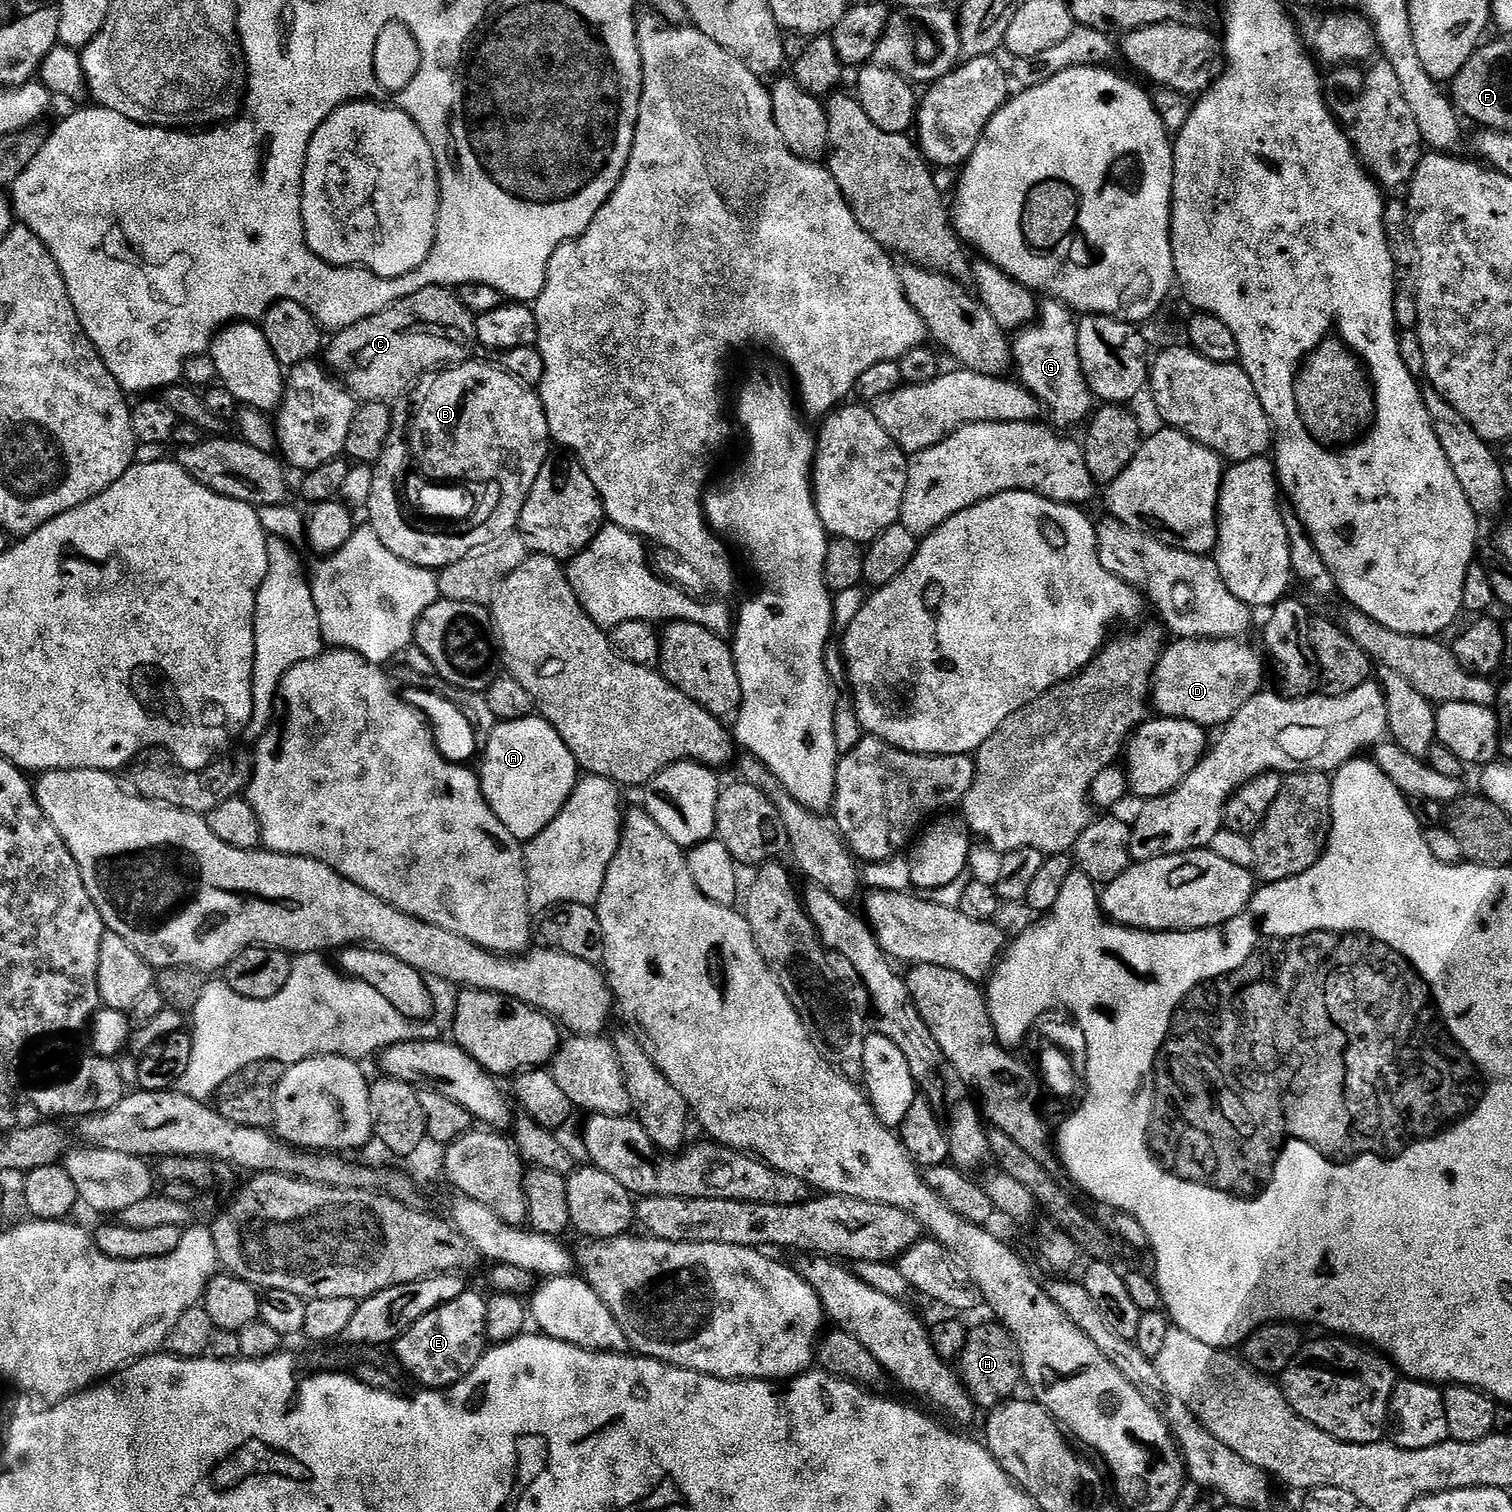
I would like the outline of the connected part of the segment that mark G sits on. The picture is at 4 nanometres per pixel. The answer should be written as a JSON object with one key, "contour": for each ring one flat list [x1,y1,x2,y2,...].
{"contour":[[1048,298,1039,305,1036,323,1029,324,1012,340,1014,372,1019,383,1038,397,1046,412,1052,415,1051,423,1060,430,1083,425,1094,408,1092,387,1086,382,1078,358,1077,323,1072,309]]}

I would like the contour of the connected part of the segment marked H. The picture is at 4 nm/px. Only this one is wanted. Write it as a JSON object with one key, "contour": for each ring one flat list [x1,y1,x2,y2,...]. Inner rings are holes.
{"contour":[[991,1323,968,1332,968,1340,958,1359,960,1381,980,1410,991,1410,1013,1399,1024,1380,1024,1365,1020,1363,1020,1347,1016,1345,1016,1339,1003,1324]]}

